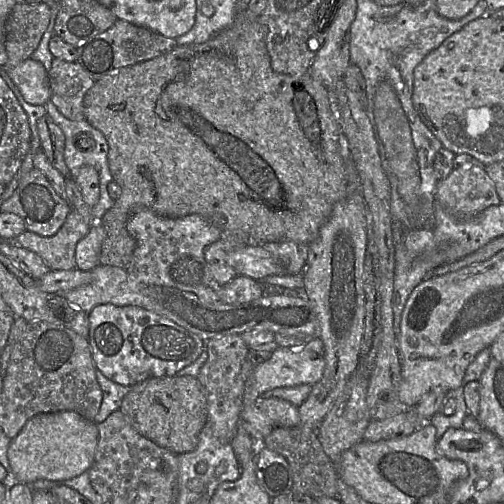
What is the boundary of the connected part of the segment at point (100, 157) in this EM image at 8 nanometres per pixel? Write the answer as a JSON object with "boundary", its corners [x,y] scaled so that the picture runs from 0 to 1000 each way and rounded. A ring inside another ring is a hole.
{"boundary":[[[97,198],[89,208],[93,226],[119,252],[131,278],[131,315],[129,323],[139,337],[139,349],[151,351],[155,339],[171,327],[185,329],[196,341],[198,355],[198,391],[192,405],[183,411],[185,442],[194,440],[204,427],[226,407],[226,397],[214,381],[214,365],[224,359],[224,349],[214,329],[214,284],[206,268],[185,252],[169,236],[157,240],[137,238],[123,228],[111,210]],[[159,276],[161,280],[153,280]]]}

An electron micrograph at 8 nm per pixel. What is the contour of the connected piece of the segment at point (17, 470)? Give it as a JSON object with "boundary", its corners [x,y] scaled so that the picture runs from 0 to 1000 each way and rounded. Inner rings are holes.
{"boundary":[[[149,815],[81,819],[54,835],[16,889],[24,954],[62,960],[71,952],[135,952],[175,937],[196,875],[194,841]]]}

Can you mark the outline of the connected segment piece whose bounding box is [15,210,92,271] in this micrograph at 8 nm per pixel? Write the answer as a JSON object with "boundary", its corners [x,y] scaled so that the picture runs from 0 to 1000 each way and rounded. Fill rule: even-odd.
{"boundary":[[[143,417],[119,456],[101,470],[60,458],[40,464],[30,480],[77,506],[99,536],[127,538],[151,530],[153,484],[175,464],[183,440]]]}

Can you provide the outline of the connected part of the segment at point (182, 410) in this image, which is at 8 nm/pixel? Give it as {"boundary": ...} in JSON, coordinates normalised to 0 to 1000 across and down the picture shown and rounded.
{"boundary":[[[383,746],[294,750],[260,768],[236,812],[270,855],[347,901],[383,895],[413,835],[407,776],[391,748]]]}

